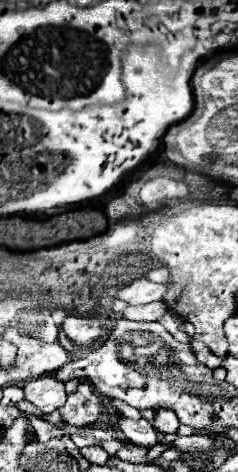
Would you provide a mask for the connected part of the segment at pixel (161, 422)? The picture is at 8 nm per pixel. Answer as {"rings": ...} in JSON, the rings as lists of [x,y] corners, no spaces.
{"rings":[[[159,408],[157,414],[155,414],[155,420],[153,420],[153,426],[161,434],[175,434],[177,428],[179,428],[179,420],[177,420],[175,412],[165,410],[165,408]]]}

